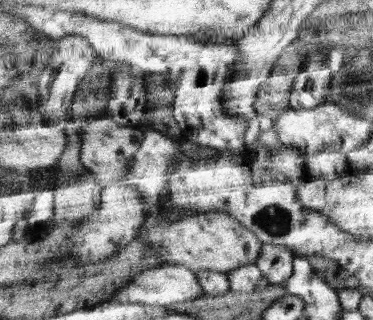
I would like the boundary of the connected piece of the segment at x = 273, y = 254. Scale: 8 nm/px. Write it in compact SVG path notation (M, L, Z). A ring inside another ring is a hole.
M265 244L256 263L271 285L282 285L293 275L295 257L287 246Z

